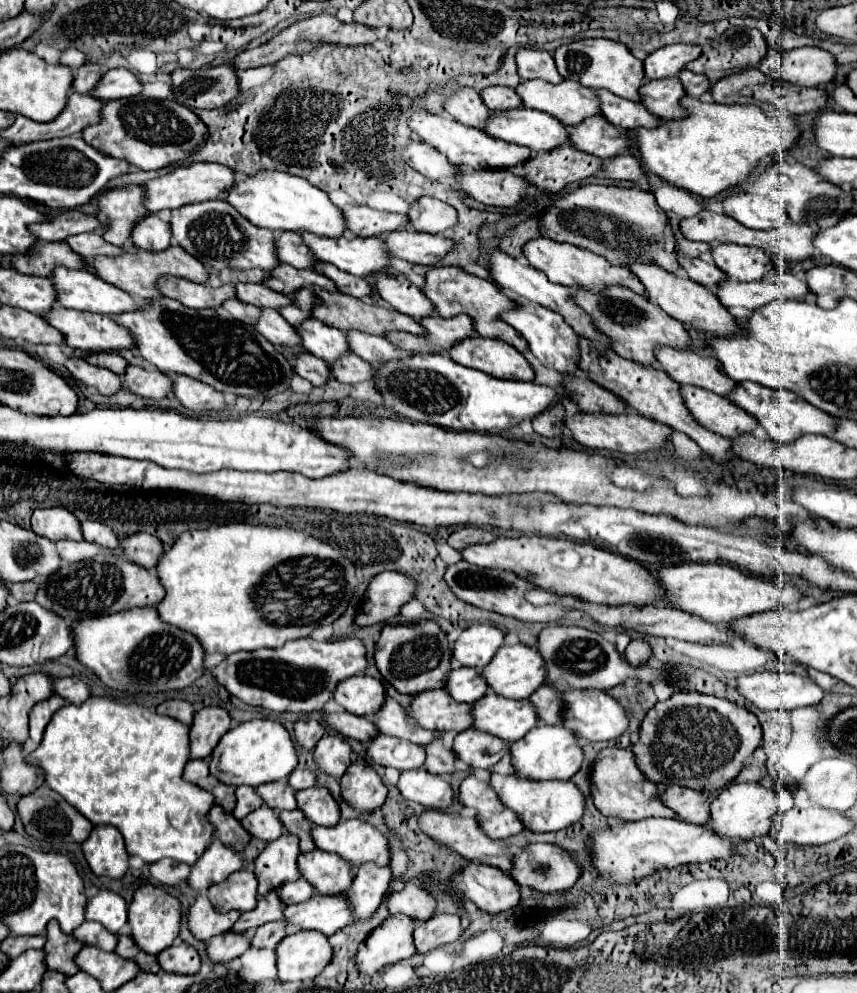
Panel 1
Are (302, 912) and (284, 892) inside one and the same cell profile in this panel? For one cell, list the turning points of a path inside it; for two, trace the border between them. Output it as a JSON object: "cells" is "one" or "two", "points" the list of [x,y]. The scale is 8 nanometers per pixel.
{"cells":"two","points":[[284,906],[297,903],[304,903],[305,901],[311,899],[311,897],[314,894]]}

